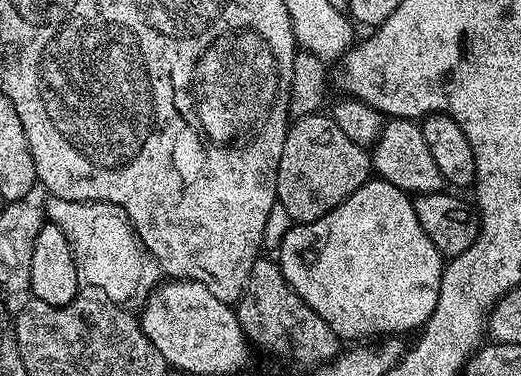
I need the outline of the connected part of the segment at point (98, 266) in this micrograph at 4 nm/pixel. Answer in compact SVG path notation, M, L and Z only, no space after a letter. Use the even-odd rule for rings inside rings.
M86 202L86 214L82 214L86 222L94 218L94 226L90 226L90 234L82 234L82 242L86 242L86 258L78 254L78 250L72 250L72 256L76 260L76 272L79 283L83 287L91 286L103 299L115 304L126 304L126 301L142 286L142 277L146 274L146 262L148 255L146 247L134 231L130 217L118 206L107 202L94 202L94 210L90 210L90 202Z

